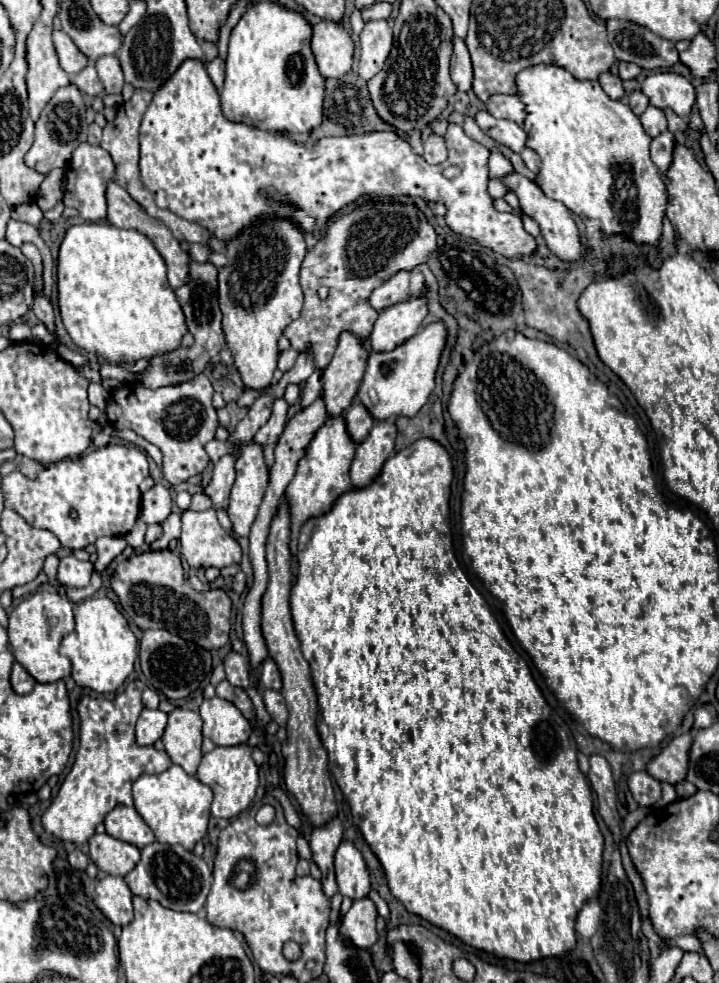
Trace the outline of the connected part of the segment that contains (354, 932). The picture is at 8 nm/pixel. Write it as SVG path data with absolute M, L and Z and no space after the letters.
M366 896L352 902L352 908L342 916L340 932L344 932L344 936L348 936L348 940L352 940L352 944L358 948L372 948L372 944L378 940L376 920L376 904Z

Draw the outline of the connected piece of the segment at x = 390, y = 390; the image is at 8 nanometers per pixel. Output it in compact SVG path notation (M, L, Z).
M442 320L422 326L412 338L402 342L390 352L370 352L366 374L358 386L358 400L370 410L376 420L388 420L392 416L414 416L434 390L436 370L442 350L446 346L448 330Z

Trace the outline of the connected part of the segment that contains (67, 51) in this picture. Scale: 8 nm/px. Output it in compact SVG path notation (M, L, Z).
M62 30L54 32L54 46L56 46L56 54L60 58L60 66L70 76L76 76L80 70L86 68L88 58L78 50L78 46L72 42L72 38L66 32L62 32Z

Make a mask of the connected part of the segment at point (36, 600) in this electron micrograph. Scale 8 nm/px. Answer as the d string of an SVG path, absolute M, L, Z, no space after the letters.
M36 592L30 598L22 600L14 612L10 614L8 624L8 636L10 636L10 648L14 652L14 658L38 680L38 682L56 682L60 678L70 676L72 664L66 656L58 652L60 640L72 632L74 628L74 604L60 596L58 592Z

